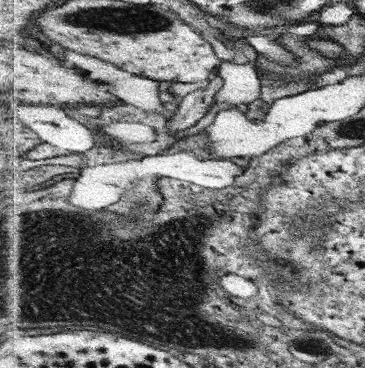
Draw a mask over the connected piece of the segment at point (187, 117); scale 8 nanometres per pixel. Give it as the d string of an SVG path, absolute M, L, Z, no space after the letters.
M221 69L214 74L214 79L209 80L209 85L191 93L186 102L181 103L180 109L168 124L169 132L173 136L182 133L185 129L195 127L213 107L217 101L217 94L225 85L225 78Z

